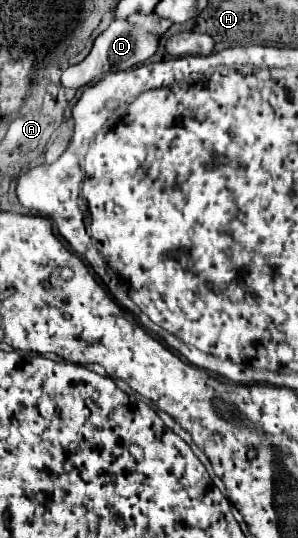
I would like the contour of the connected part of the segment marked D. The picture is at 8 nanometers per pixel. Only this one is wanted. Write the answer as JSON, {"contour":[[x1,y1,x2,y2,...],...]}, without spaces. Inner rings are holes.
{"contour":[[114,20,108,30,104,30,96,40,94,46,90,50,90,54,80,62,70,66,64,74,62,74,62,84,66,88,82,88,90,82,94,82,96,78,102,76,102,72,112,72,112,70,128,70,134,68,138,64,144,64,150,56,154,56,158,48,158,36,140,28,140,26,132,26,128,20]]}

